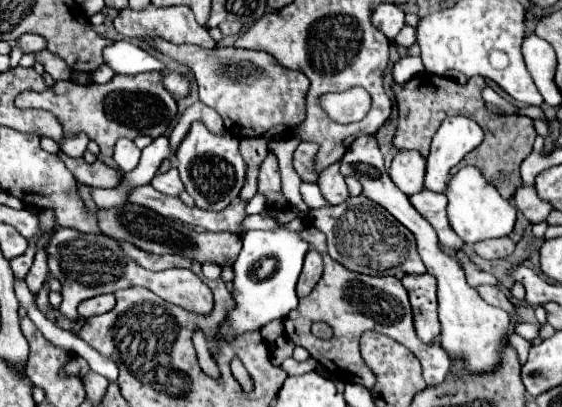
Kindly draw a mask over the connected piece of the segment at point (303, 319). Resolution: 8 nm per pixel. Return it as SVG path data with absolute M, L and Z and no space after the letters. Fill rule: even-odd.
M307 227L305 231L301 231L301 237L309 241L309 245L323 255L325 269L323 269L319 283L313 287L313 291L307 297L299 299L299 307L291 311L289 317L283 319L285 337L293 341L295 345L305 347L311 353L311 357L319 361L333 377L343 379L345 383L359 383L371 389L375 383L375 377L371 369L365 365L365 361L359 357L359 335L363 335L363 331L367 329L373 329L377 333L389 335L391 339L403 343L413 353L417 353L417 359L425 367L427 385L433 387L433 385L443 383L451 367L449 353L445 353L445 349L441 349L437 341L433 341L431 345L425 345L417 337L413 329L413 313L411 313L409 297L401 281L397 277L369 277L369 275L347 271L343 265L339 265L337 261L329 257L325 235L317 231L315 227ZM315 321L323 321L333 329L333 337L329 341L317 339L311 333L311 325Z

